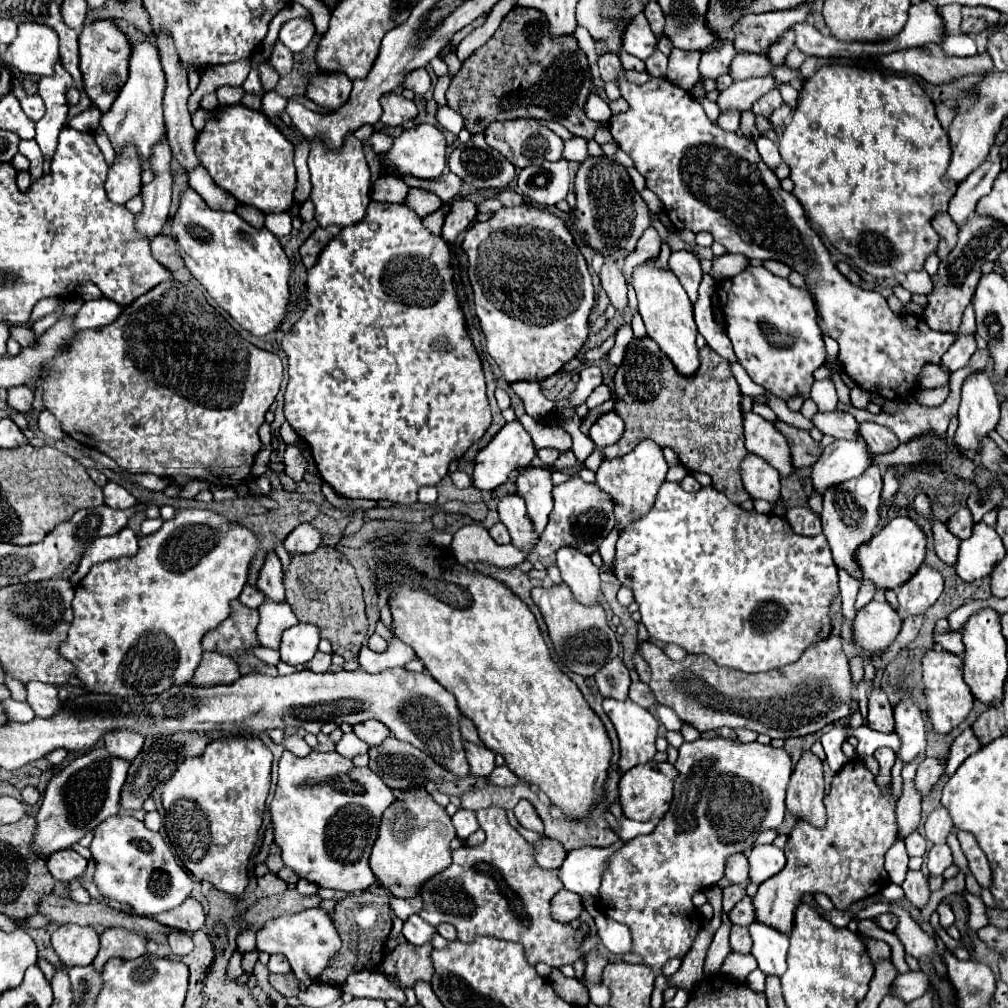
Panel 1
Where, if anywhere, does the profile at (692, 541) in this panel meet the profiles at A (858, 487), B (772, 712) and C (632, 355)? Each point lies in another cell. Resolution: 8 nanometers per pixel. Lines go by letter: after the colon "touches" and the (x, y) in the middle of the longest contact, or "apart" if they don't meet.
A: touches (830, 550)
B: touches (760, 671)
C: touches (725, 495)

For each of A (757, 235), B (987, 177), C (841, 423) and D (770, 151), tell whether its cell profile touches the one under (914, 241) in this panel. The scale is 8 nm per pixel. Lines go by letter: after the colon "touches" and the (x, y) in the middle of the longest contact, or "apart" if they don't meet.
A: touches (803, 209)
B: touches (951, 198)
C: apart
D: touches (779, 152)

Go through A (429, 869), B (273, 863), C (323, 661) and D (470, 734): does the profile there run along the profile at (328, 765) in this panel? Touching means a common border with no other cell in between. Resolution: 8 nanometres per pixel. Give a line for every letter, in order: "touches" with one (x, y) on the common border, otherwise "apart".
A: touches (375, 840)
B: touches (280, 853)
C: apart
D: apart

